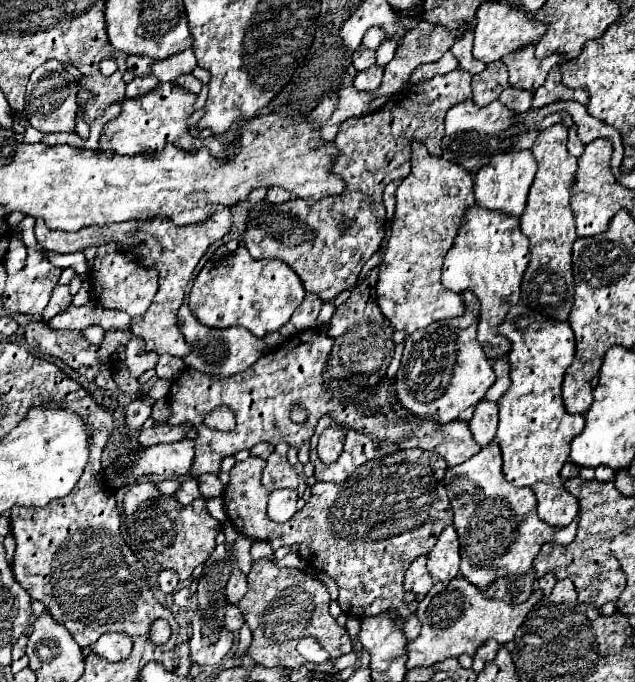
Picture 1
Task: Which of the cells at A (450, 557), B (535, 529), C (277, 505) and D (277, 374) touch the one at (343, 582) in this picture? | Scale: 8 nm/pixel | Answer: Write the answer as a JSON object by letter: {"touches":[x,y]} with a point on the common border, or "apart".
{"A":{"touches":[438,538]},"B":{"touches":[448,496]},"C":{"touches":[271,519]},"D":{"touches":[429,452]}}

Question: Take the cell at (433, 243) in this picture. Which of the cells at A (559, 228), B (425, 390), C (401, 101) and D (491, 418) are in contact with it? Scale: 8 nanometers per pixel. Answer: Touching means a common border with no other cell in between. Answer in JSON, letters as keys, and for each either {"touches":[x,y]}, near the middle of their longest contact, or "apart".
{"A":"apart","B":{"touches":[463,306]},"C":{"touches":[410,166]},"D":"apart"}

